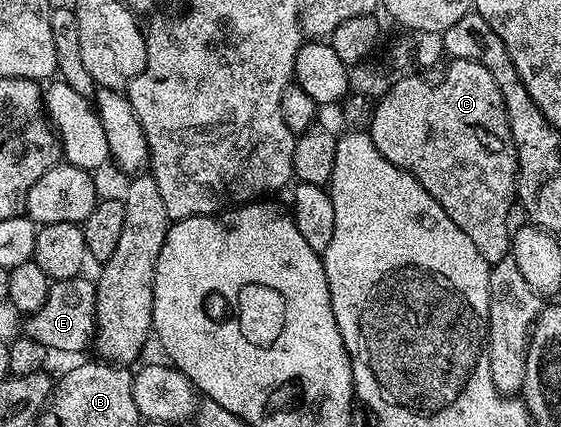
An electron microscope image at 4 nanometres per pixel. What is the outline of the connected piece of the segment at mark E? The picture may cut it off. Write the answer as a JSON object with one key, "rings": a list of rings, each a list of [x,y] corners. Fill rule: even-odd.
{"rings":[[[88,276],[68,278],[65,282],[53,281],[48,287],[48,299],[38,312],[23,319],[23,337],[38,340],[50,352],[61,350],[64,354],[76,354],[89,349],[96,333],[96,283]]]}

